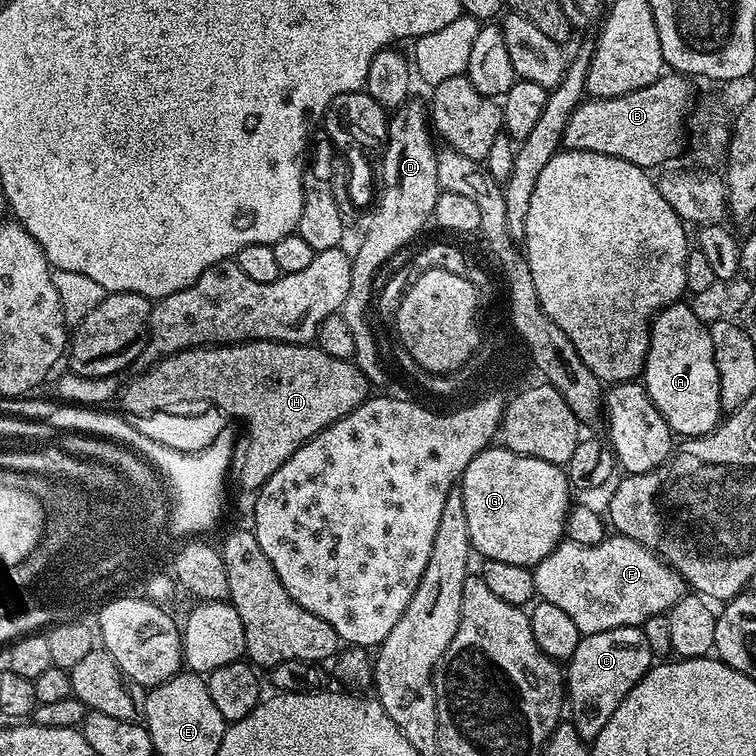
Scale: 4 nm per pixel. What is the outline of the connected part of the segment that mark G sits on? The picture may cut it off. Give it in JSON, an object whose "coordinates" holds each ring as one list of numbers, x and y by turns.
{"coordinates":[[489,446,468,463,458,485,465,500,469,542,485,560,514,562,514,566,532,568,565,539,564,523,574,497,571,496,573,493,570,491,567,471,561,465,542,462,542,458,523,456,503,446]]}

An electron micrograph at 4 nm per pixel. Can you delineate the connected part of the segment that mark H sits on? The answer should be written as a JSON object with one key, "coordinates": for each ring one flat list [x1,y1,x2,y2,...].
{"coordinates":[[245,340,238,344,221,344,219,346,201,346,199,348,188,348,184,352,176,352,172,356,166,356,158,363,137,371,137,376,133,378,129,384,125,383,118,393,118,404,121,404,125,413,145,413,153,412,158,406,176,406,179,400,208,400,211,407,219,409,225,417,233,416,236,420,244,423,244,436,242,434,235,437,235,448,232,454,230,476,236,484,244,492,249,494,255,493,270,478,270,474,274,474,274,470,278,470,278,466,282,466,282,462,286,462,291,456,304,445,307,440,312,440,322,430,326,430,334,421,340,420,346,414,350,414,355,408,369,399,370,385,366,377,359,371,352,360,339,360,330,354,326,354,318,346,307,344,283,344,277,340]]}

